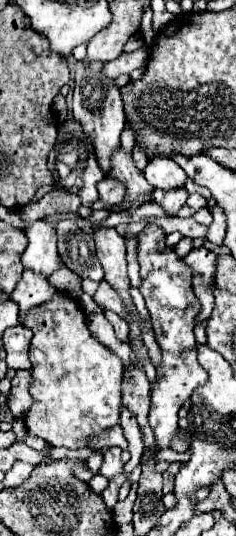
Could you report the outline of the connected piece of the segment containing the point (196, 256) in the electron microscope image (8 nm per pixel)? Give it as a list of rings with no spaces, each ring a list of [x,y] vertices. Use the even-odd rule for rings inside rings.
[[[198,247],[192,249],[184,261],[192,267],[194,271],[194,279],[192,279],[192,287],[194,293],[202,305],[202,311],[198,315],[198,323],[206,321],[212,313],[214,307],[214,293],[212,293],[212,283],[214,283],[214,273],[216,273],[216,253],[208,251],[206,247]]]

